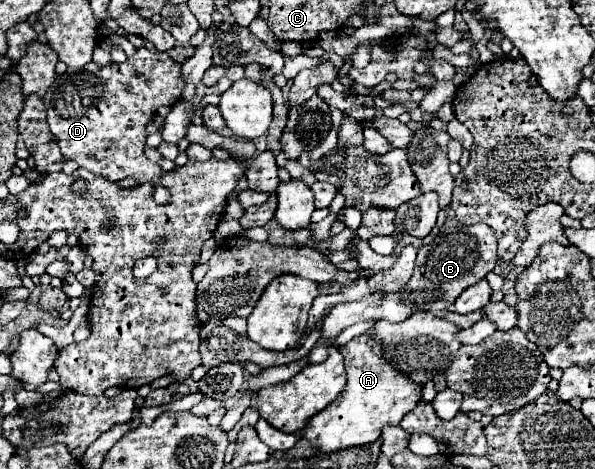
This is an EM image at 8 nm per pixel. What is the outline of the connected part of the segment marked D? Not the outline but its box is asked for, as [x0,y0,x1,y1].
[43,48,183,184]

